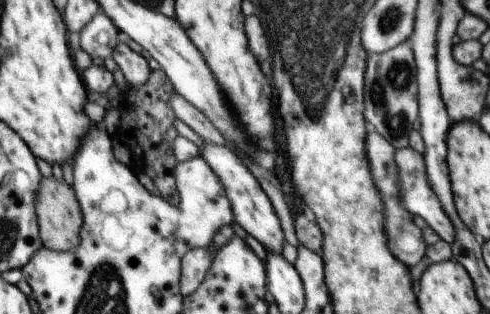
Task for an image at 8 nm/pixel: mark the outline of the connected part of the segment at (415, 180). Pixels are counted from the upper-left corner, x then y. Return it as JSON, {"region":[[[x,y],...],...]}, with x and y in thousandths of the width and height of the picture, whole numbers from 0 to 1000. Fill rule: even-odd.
{"region":[[[835,465],[810,475],[808,494],[802,500],[810,519],[810,545],[816,551],[818,567],[818,646],[841,688],[857,688],[873,713],[873,723],[890,739],[898,761],[918,780],[929,755],[924,710],[916,697],[916,688],[910,688],[898,640],[892,634],[890,615],[873,589],[865,500]]]}

